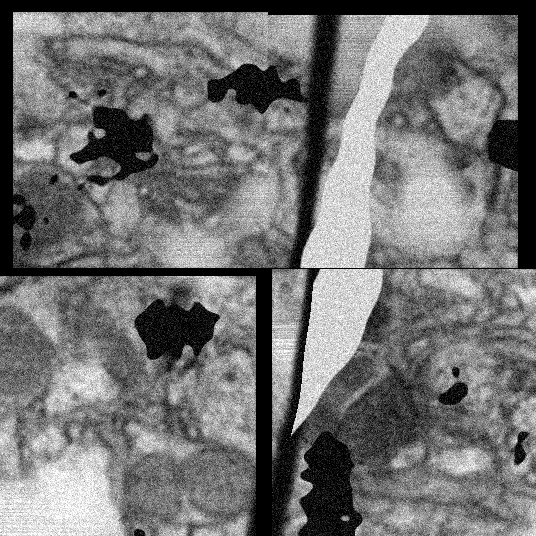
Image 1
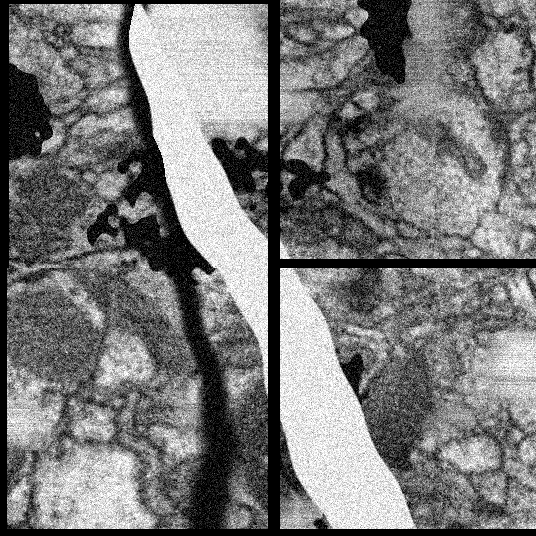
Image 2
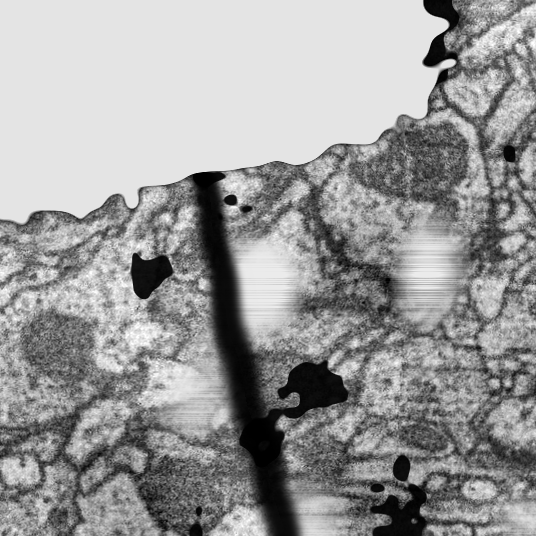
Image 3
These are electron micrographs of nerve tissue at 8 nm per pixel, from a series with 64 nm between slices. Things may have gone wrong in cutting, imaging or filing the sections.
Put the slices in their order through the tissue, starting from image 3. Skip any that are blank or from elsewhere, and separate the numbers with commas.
3, 1, 2

